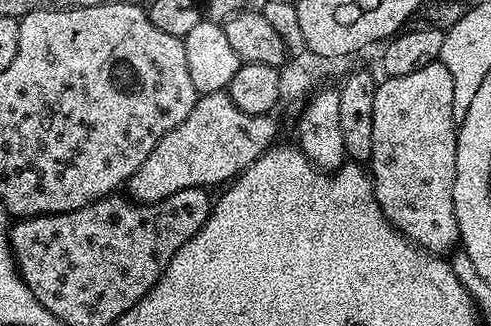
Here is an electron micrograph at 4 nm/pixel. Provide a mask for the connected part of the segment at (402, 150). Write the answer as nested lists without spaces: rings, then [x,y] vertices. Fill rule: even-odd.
[[[440,61],[431,65],[423,65],[423,69],[415,69],[415,73],[407,73],[403,77],[385,77],[376,84],[374,93],[374,143],[373,156],[371,158],[371,178],[373,181],[373,192],[379,201],[382,213],[387,221],[396,231],[401,232],[407,239],[412,239],[419,247],[434,253],[452,252],[458,242],[457,218],[455,217],[455,201],[453,190],[455,189],[455,153],[457,152],[457,128],[458,120],[453,117],[453,98],[455,97],[455,85],[451,85],[451,73]]]

